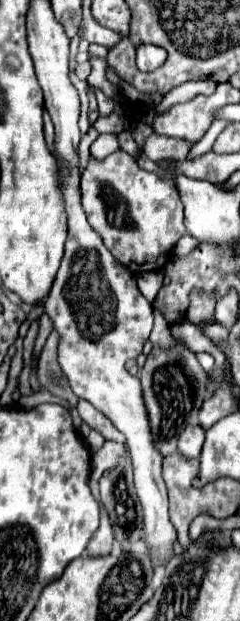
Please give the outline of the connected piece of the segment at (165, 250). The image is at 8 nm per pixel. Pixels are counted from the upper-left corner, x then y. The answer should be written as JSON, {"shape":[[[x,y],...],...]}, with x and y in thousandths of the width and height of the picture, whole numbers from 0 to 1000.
{"shape":[[[488,242],[429,258],[371,251],[371,264],[338,283],[338,306],[363,354],[479,419],[554,441],[679,435],[713,399],[771,377],[763,329],[704,290],[588,274],[529,245]]]}

